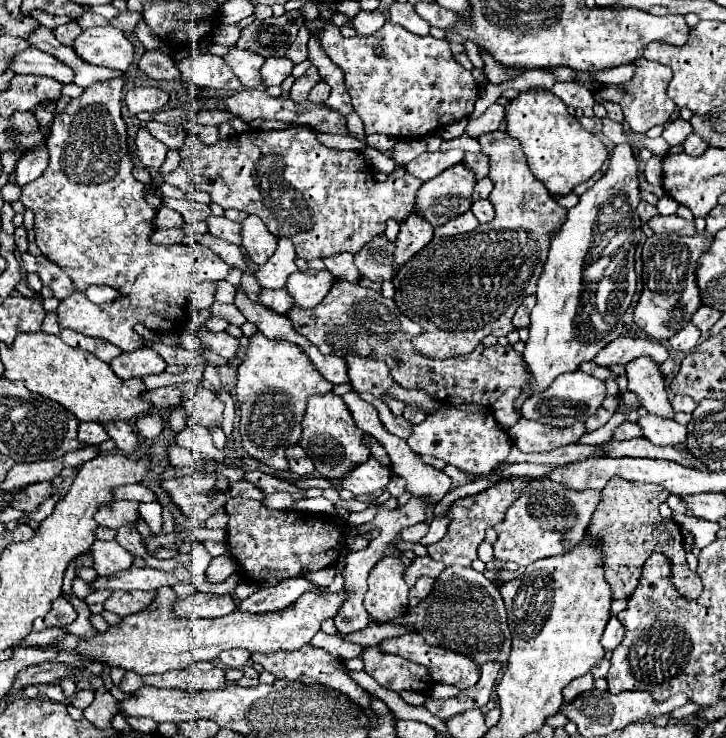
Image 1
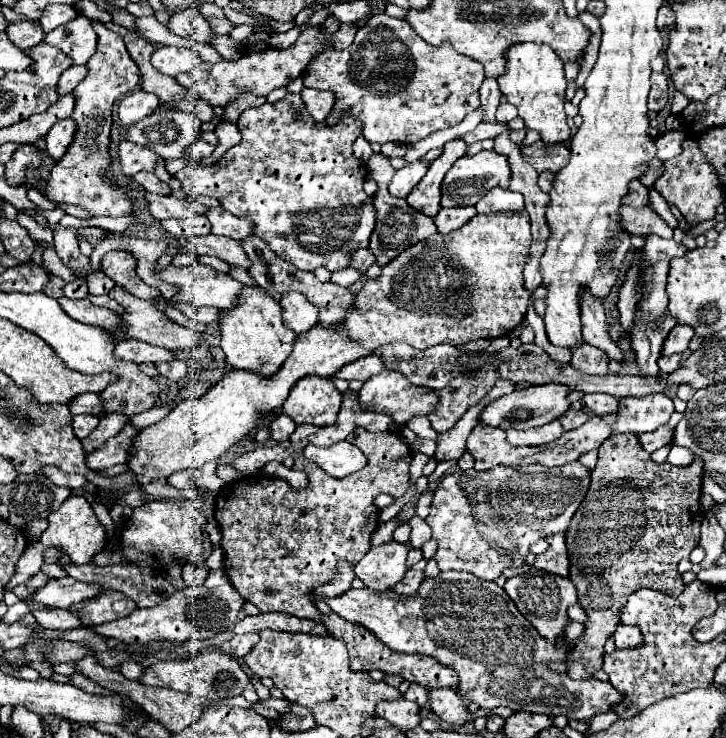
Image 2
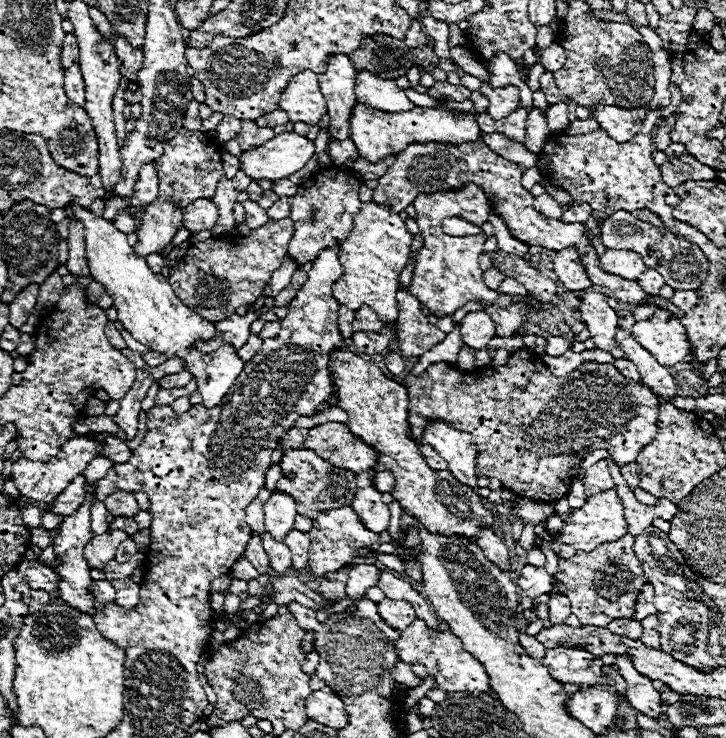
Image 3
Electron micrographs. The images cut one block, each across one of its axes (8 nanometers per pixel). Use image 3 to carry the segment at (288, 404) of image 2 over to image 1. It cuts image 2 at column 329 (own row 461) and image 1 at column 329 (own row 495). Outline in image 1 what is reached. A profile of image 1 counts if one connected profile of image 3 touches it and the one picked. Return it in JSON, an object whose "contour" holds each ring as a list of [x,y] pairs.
{"contour":[[[328,392],[324,396],[316,394],[316,396],[308,398],[308,408],[306,408],[306,414],[304,414],[304,424],[302,424],[300,446],[312,458],[316,470],[322,476],[340,478],[344,472],[348,472],[356,464],[364,462],[370,456],[370,450],[364,446],[362,436],[364,436],[364,432],[358,430],[358,426],[354,424],[350,410],[340,400],[340,396]]]}

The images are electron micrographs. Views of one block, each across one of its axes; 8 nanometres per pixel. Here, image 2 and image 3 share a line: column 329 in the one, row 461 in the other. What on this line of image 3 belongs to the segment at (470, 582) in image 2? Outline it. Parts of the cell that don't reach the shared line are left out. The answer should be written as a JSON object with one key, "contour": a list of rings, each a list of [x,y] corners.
{"contour":[[[600,460],[586,470],[586,474],[584,474],[584,494],[586,496],[598,494],[600,490],[610,490],[610,488],[614,488],[614,482],[608,472],[606,460]]]}

